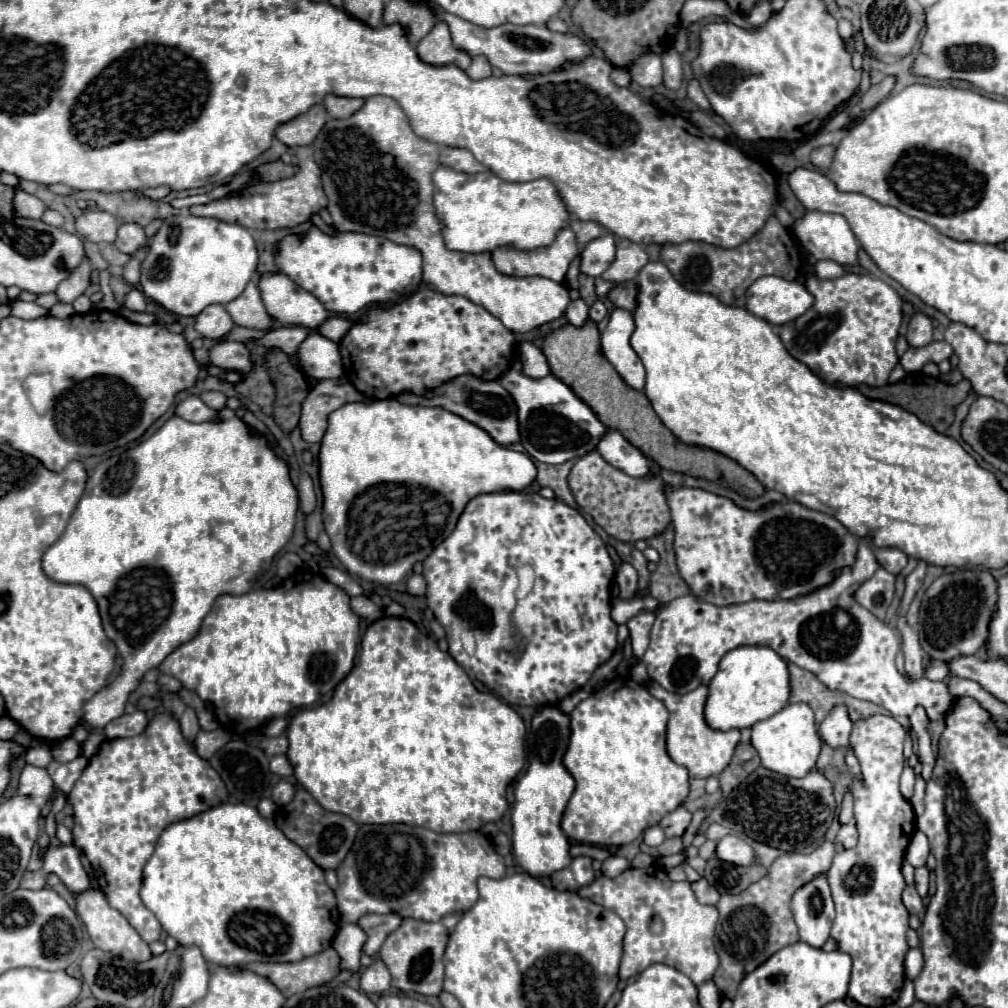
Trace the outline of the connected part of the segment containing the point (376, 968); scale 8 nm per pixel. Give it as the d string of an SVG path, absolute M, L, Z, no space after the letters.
M376 959L360 977L360 989L364 993L386 993L390 989L390 971Z

